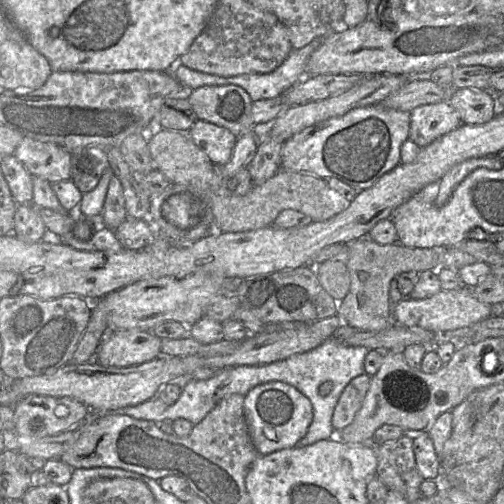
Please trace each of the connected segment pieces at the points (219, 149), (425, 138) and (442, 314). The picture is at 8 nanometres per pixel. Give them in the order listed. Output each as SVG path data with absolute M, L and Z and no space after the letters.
M198 119L187 133L215 165L226 164L238 137L227 128Z
M448 102L418 106L410 112L409 140L423 148L462 124L460 114Z
M463 286L456 290L441 290L424 299L404 297L395 306L393 314L396 323L407 327L419 326L430 331L448 331L472 326L489 318L494 313L493 306L480 302L474 296L471 288Z

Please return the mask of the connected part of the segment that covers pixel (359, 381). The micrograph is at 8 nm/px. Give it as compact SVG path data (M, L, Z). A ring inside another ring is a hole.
M366 372L353 378L343 390L332 417L336 432L348 426L360 410L370 387L371 376Z

